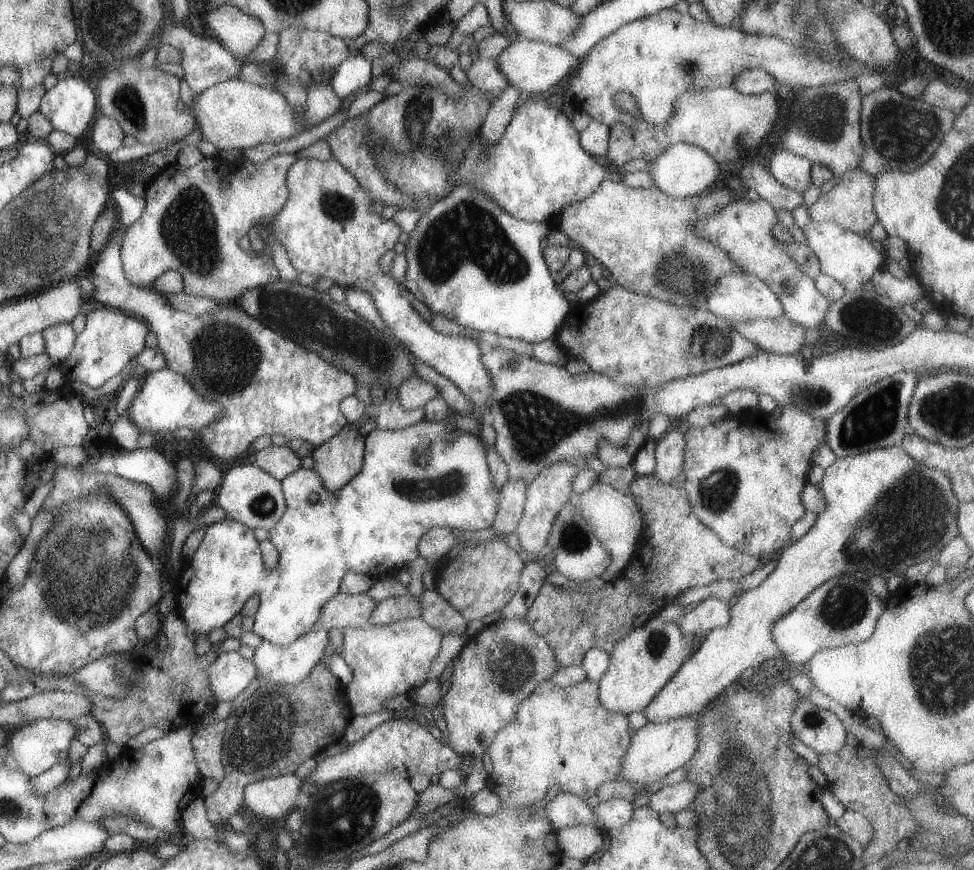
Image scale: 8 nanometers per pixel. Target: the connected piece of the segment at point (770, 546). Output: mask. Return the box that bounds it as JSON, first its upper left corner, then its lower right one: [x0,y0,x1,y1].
[681,404,827,559]

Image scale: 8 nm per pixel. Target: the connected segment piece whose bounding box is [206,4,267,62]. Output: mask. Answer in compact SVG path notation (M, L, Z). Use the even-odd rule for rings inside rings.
M210 4L206 13L206 24L210 28L210 35L220 40L229 52L240 57L244 62L246 56L250 56L250 52L267 34L260 20L228 4L216 8Z

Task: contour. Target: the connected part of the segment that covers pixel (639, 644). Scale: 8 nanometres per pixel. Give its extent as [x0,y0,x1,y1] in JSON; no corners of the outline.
[599,616,694,714]

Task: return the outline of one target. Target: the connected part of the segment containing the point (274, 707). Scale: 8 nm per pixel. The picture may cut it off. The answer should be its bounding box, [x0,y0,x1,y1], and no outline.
[204,662,354,826]

